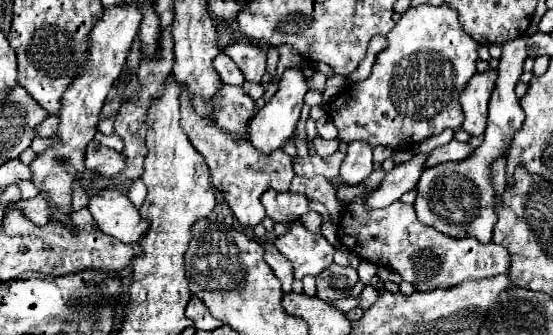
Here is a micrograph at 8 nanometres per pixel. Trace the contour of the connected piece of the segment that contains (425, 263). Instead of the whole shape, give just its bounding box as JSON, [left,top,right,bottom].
[338,198,510,290]

